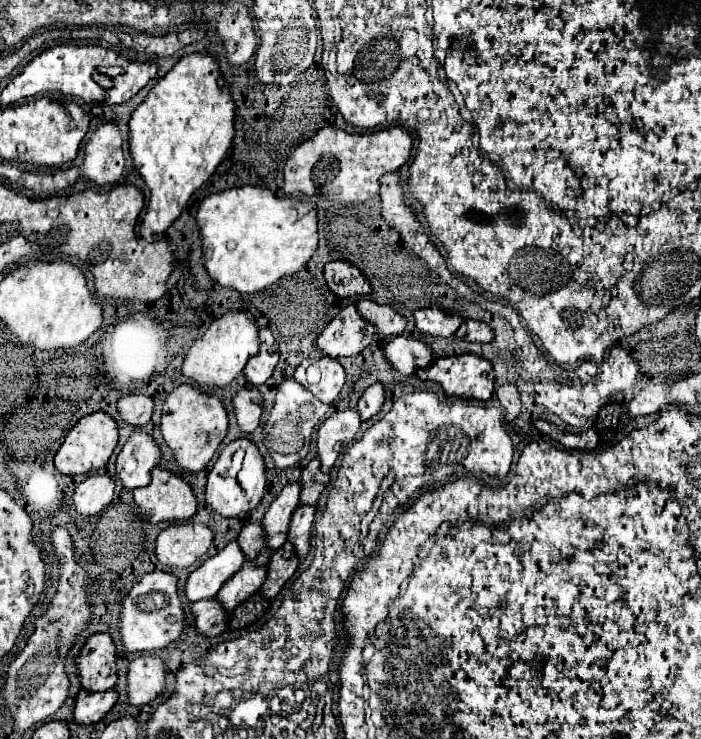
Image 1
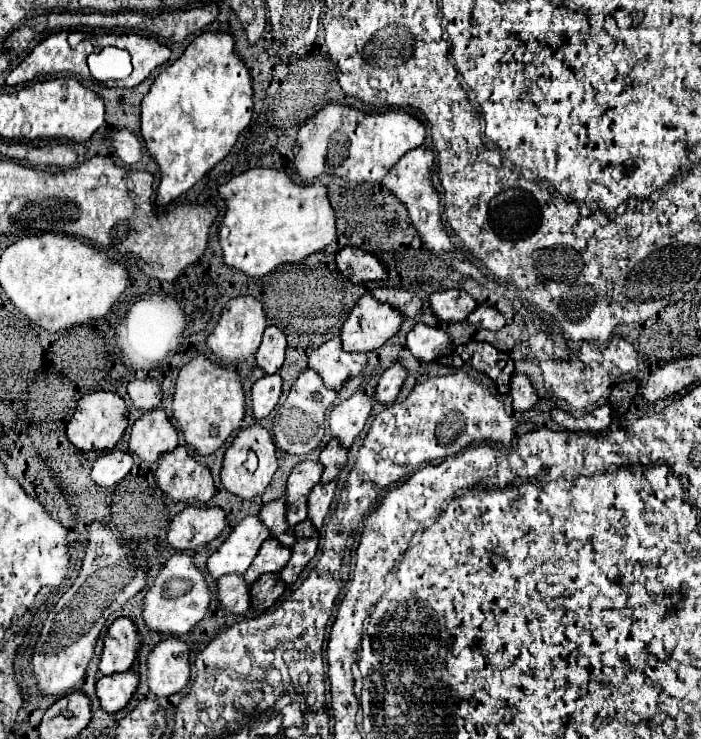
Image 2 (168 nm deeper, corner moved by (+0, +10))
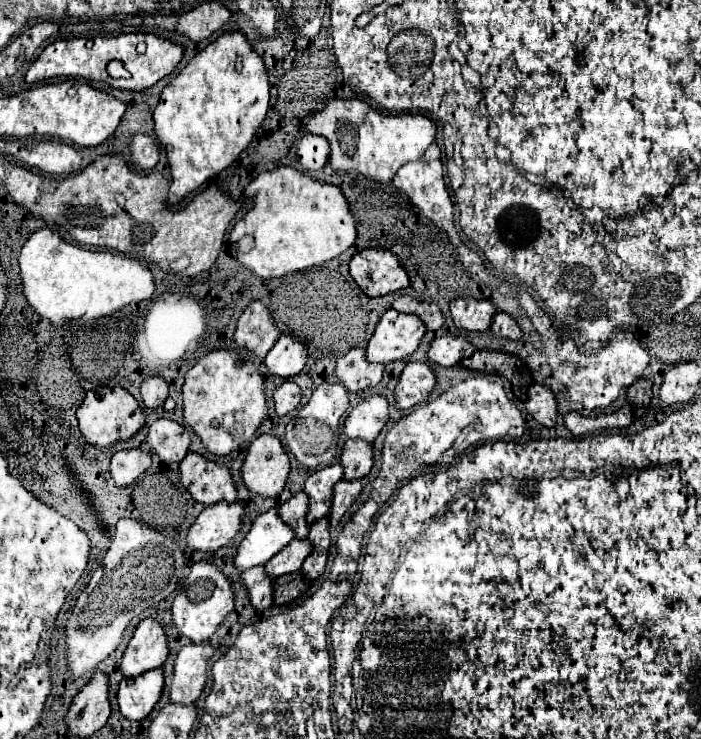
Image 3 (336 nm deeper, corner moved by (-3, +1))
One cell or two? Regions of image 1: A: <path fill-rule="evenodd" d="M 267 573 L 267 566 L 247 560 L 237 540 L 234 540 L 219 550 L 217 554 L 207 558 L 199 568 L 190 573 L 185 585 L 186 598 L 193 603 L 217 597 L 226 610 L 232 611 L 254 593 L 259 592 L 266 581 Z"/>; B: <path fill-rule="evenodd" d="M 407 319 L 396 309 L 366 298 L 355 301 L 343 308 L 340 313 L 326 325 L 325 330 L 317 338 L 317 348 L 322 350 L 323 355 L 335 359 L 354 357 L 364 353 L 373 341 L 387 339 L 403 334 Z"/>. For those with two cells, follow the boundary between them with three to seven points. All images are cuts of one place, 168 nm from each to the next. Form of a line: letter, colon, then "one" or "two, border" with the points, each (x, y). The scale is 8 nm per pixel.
A: two, border (247, 560), (218, 590), (217, 596)
B: two, border (355, 304), (358, 312), (375, 327), (378, 338)

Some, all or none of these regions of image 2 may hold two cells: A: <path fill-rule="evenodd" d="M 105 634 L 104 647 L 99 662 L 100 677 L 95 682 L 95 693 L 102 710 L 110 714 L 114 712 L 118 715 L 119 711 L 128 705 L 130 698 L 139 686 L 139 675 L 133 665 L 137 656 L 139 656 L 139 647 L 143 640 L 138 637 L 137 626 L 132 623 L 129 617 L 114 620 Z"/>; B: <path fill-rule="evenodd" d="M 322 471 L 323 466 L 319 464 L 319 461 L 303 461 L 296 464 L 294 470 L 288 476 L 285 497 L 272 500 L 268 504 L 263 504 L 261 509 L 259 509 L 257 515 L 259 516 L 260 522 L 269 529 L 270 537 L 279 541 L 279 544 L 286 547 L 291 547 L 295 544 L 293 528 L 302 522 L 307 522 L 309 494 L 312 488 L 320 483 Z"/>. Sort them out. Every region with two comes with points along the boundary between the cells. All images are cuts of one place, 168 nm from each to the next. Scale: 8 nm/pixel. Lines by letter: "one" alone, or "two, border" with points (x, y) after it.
A: two, border (133, 668), (116, 672), (100, 676)
B: two, border (285, 497), (285, 520), (287, 525), (292, 528)

